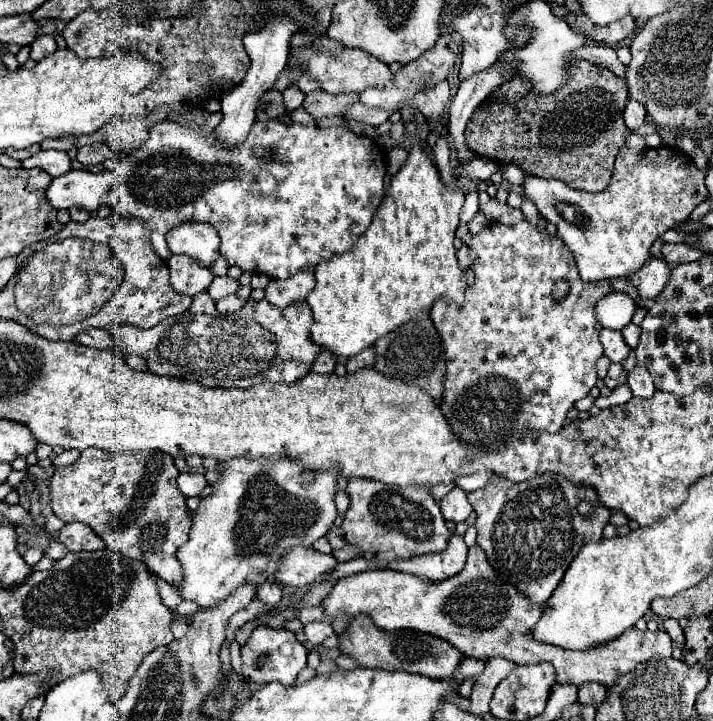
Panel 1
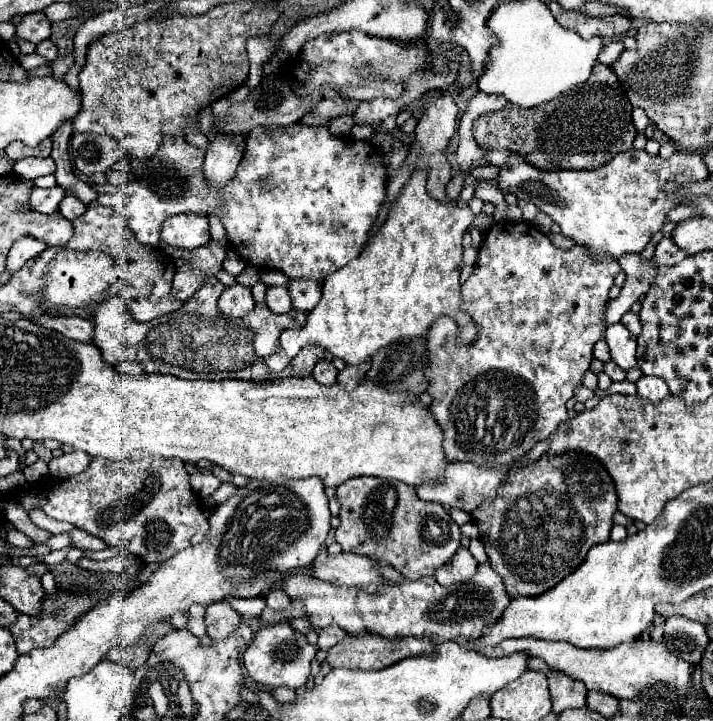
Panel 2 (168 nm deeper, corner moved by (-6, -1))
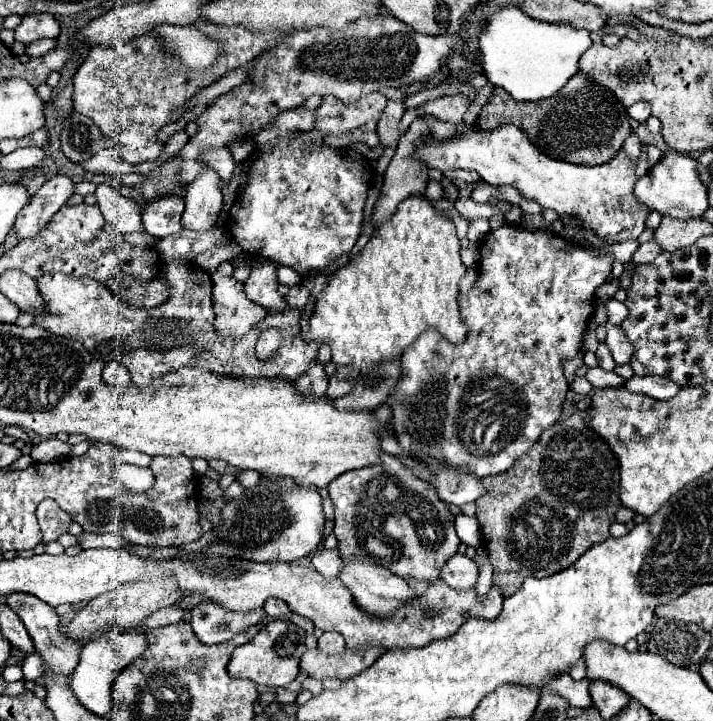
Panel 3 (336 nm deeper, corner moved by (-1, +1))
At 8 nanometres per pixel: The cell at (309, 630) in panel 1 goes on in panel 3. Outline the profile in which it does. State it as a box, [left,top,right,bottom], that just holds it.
[317,632,343,652]

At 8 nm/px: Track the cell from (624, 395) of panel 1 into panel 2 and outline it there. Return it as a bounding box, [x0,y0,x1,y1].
[594,380,636,398]

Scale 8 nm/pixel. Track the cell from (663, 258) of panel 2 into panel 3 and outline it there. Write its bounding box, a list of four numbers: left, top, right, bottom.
[631,240,661,264]

